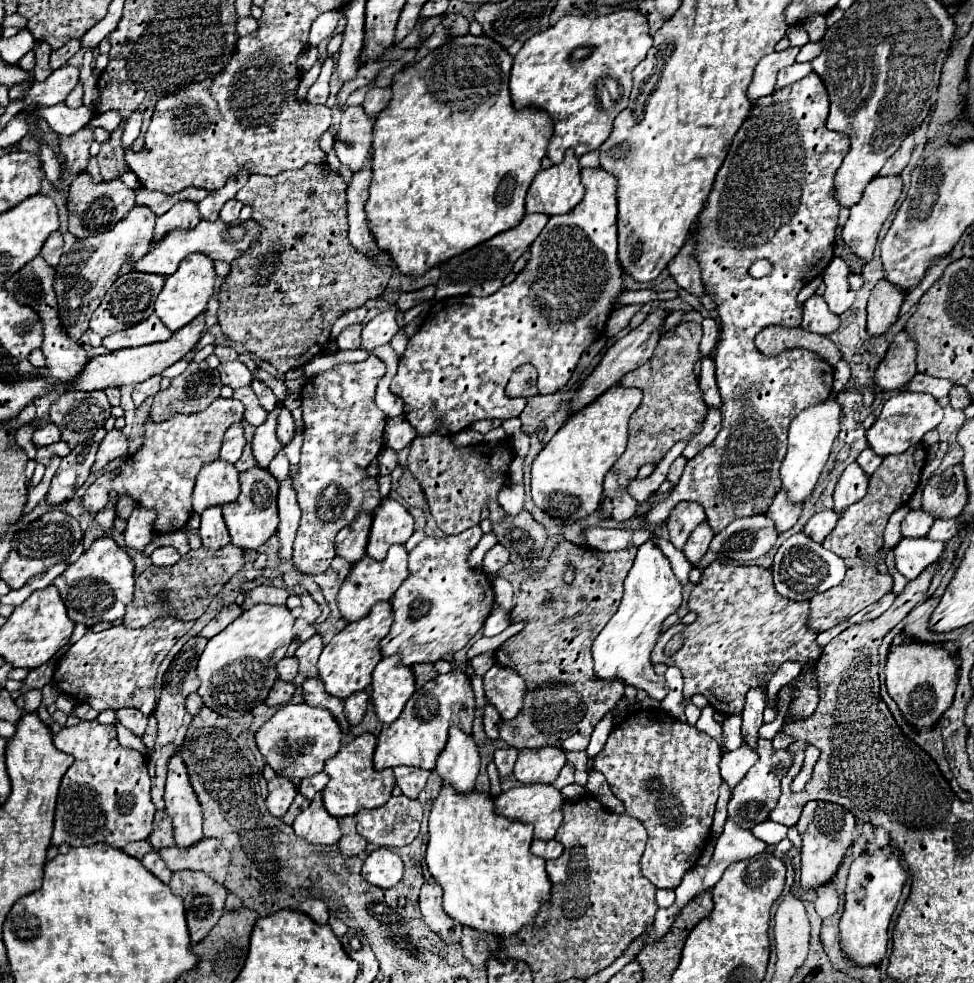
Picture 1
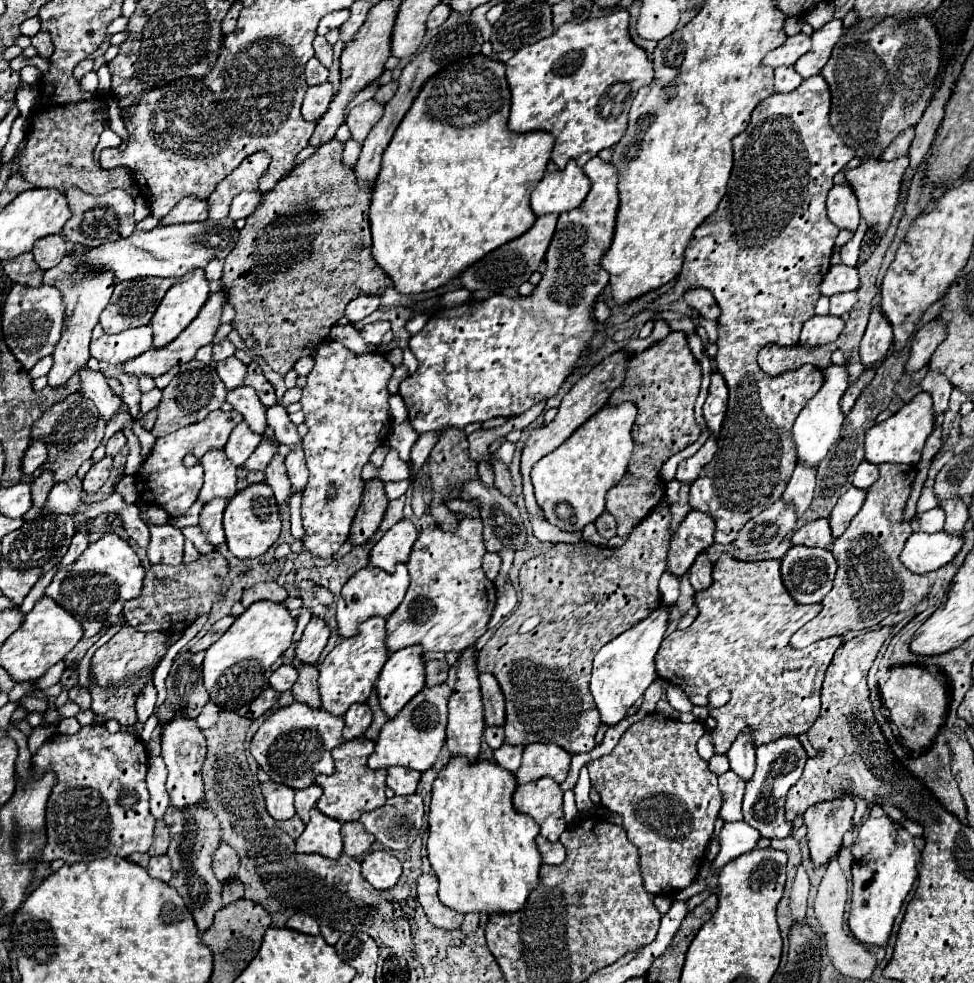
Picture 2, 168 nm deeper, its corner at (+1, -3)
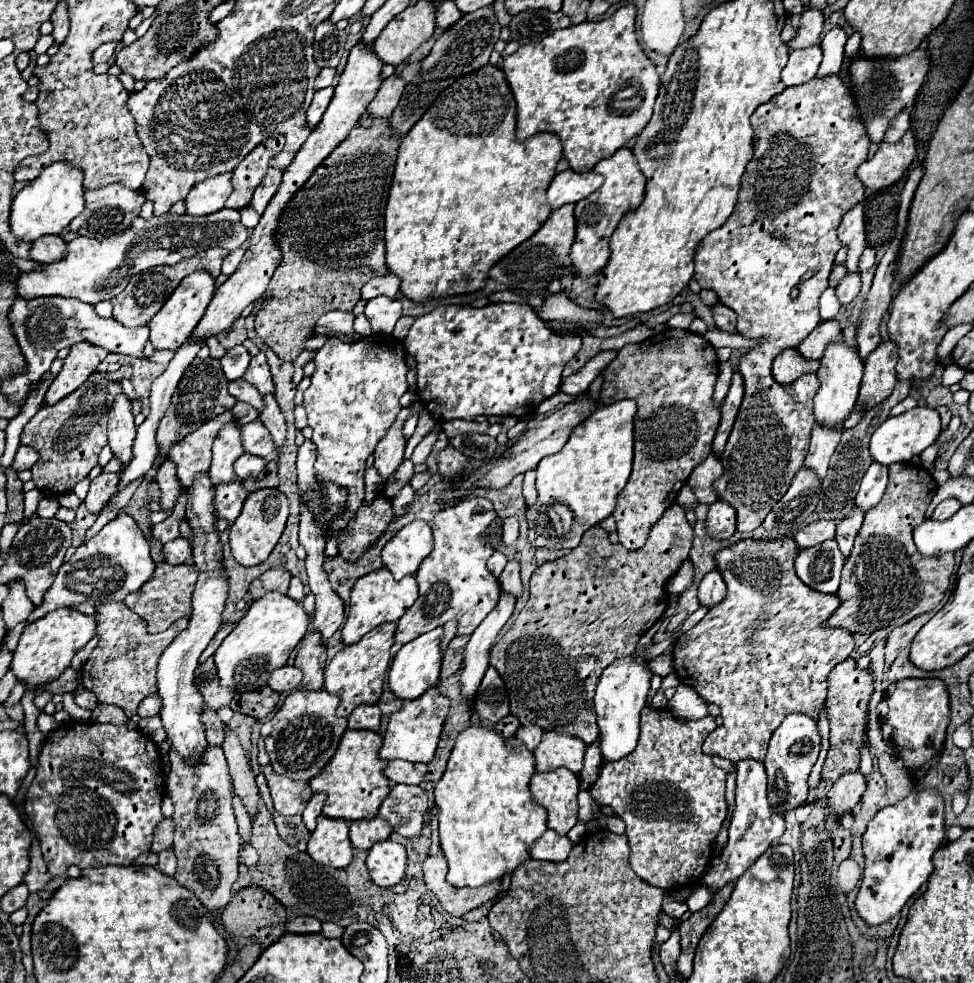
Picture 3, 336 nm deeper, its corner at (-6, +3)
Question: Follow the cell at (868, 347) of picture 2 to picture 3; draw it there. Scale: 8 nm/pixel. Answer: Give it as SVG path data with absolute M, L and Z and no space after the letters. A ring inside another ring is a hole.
M882 341L878 349L866 357L858 401L862 401L866 407L872 407L892 393L896 383L896 361L898 347L892 341Z

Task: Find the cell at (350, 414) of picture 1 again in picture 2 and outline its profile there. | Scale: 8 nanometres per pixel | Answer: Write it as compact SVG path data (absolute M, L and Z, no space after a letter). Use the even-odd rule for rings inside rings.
M337 341L319 343L313 359L315 367L307 375L299 401L309 427L309 433L303 437L309 469L309 483L301 503L305 527L303 543L309 553L331 557L349 539L349 527L365 489L361 469L389 435L387 383L393 375L393 365L383 353L357 355Z

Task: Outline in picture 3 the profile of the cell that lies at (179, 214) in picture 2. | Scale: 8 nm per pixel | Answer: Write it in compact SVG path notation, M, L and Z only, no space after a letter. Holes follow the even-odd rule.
M226 173L226 175L218 175L194 185L194 189L190 189L186 197L186 213L208 215L208 213L220 211L232 193L230 177L232 175Z

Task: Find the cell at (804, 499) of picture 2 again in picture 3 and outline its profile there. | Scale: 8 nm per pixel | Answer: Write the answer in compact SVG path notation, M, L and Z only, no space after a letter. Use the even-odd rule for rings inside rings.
M814 425L814 429L812 429L810 449L808 449L804 467L812 469L818 479L826 477L830 455L834 453L834 449L838 447L838 441L840 441L840 431L842 431L842 425L838 425L834 429L826 429L822 425Z

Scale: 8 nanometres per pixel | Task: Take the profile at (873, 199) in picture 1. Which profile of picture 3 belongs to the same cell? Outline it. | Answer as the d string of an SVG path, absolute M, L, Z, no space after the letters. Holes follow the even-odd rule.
M908 131L898 143L880 143L876 155L856 169L868 191L882 191L898 183L916 157L914 135Z

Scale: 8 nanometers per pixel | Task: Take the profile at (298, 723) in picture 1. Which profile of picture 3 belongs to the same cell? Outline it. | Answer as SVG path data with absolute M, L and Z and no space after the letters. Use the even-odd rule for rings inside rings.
M298 689L286 697L284 705L274 713L274 717L262 725L262 739L270 755L270 765L276 773L294 781L310 781L322 773L324 765L336 753L340 737L348 729L348 721L336 715L338 703L340 699L324 689Z

